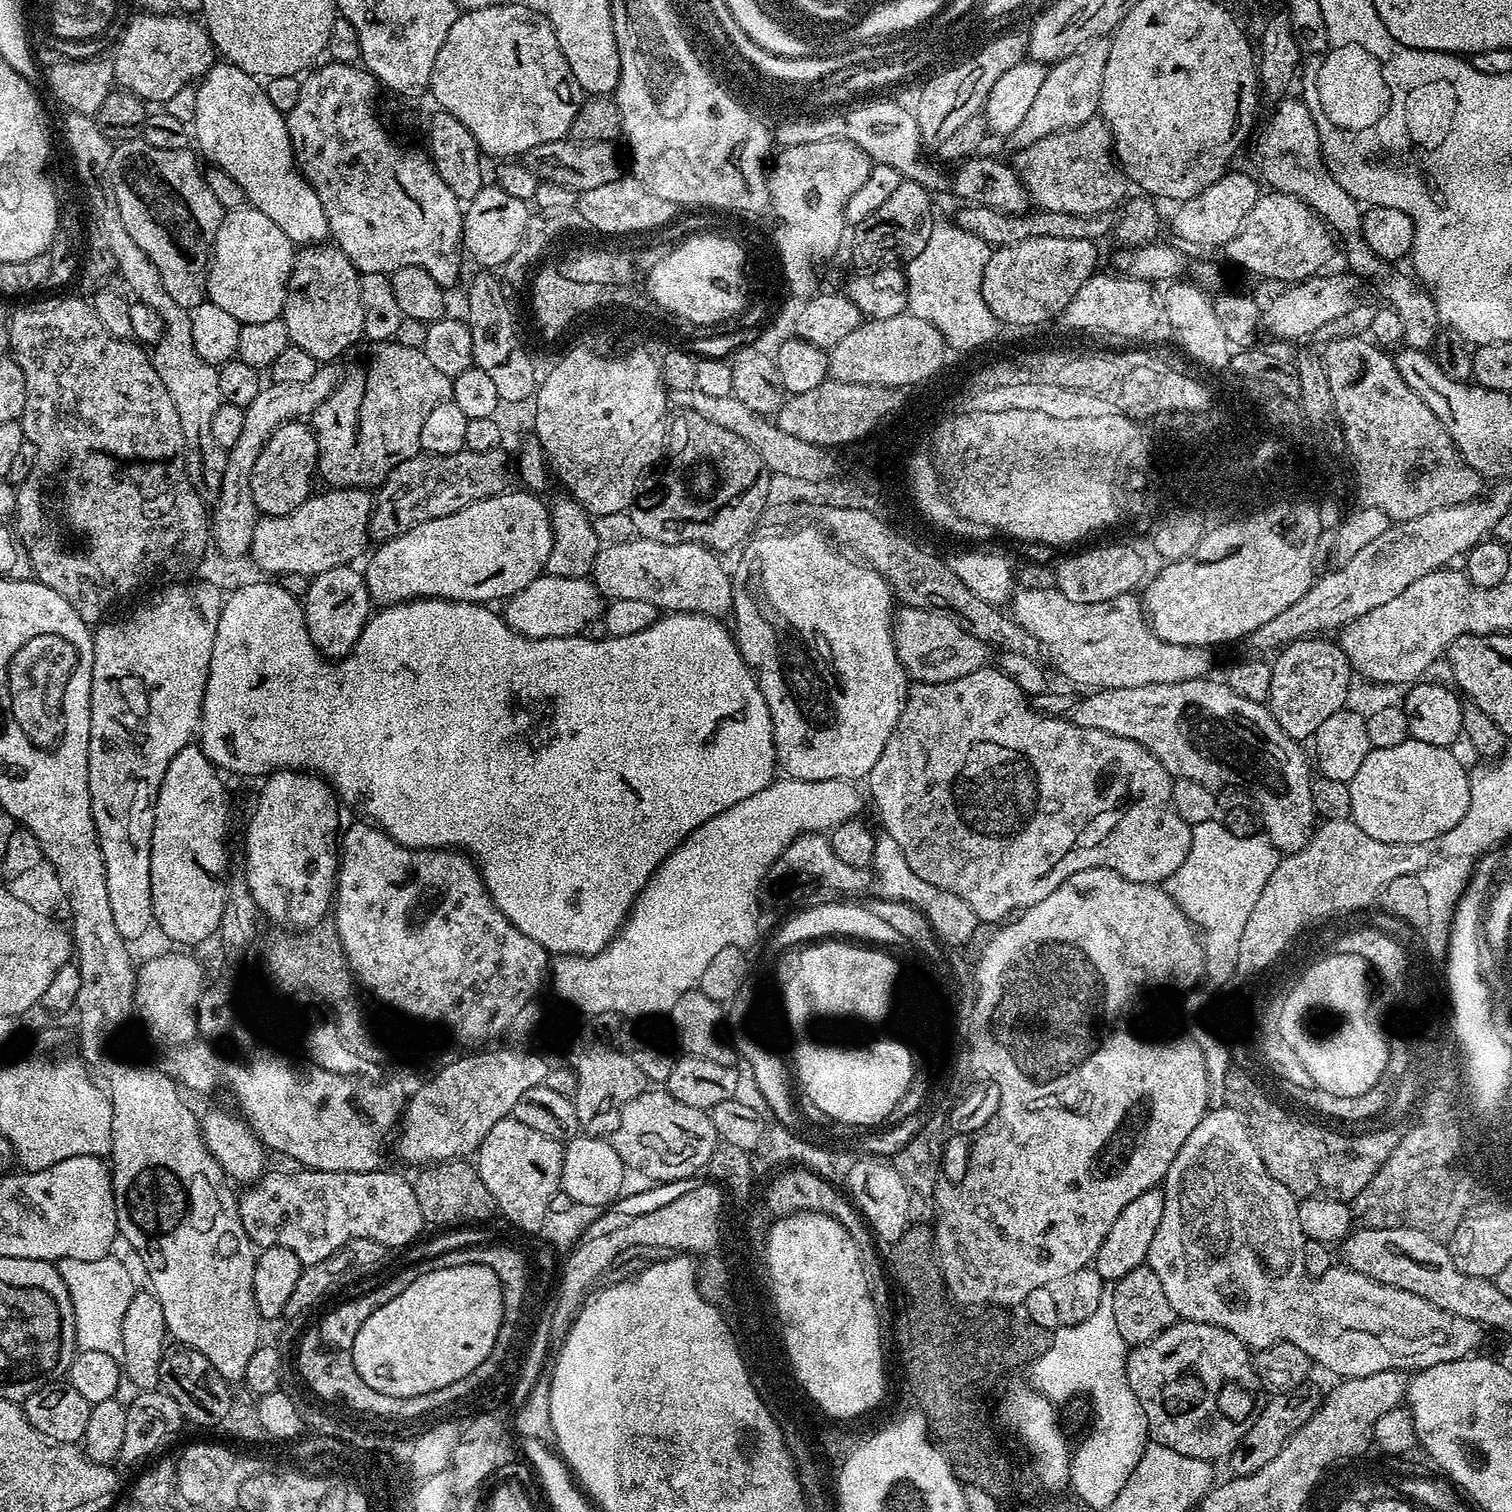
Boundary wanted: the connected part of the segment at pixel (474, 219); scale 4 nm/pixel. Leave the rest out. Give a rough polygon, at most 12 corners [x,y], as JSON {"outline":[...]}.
{"outline":[[499,186],[467,201],[462,248],[500,270],[527,233],[529,201]]}

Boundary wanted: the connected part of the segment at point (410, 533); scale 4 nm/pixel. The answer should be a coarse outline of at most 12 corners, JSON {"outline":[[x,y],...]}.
{"outline":[[505,490],[379,545],[373,605],[488,604],[547,569],[552,518]]}

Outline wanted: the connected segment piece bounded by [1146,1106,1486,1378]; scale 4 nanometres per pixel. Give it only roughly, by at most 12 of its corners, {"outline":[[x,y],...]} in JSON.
{"outline":[[1204,1113],[1146,1264],[1179,1319],[1336,1378],[1465,1360],[1478,1322],[1333,1266],[1245,1117]]}

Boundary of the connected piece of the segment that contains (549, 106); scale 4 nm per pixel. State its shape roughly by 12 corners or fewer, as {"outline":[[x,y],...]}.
{"outline":[[541,9],[461,11],[430,96],[485,157],[565,139],[582,89]]}

